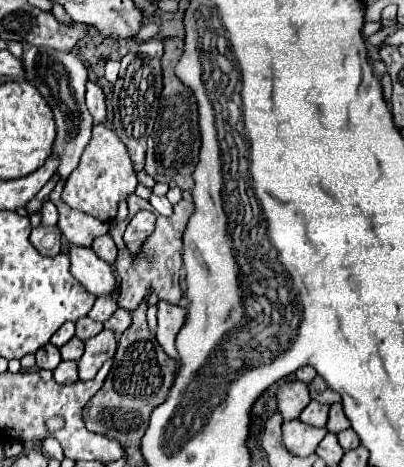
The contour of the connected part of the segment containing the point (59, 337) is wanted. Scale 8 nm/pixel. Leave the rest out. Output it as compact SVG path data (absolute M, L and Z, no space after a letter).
M65 322L53 336L51 336L51 344L55 344L55 346L63 346L63 344L67 344L71 338L73 338L73 334L75 334L75 324L73 322Z

